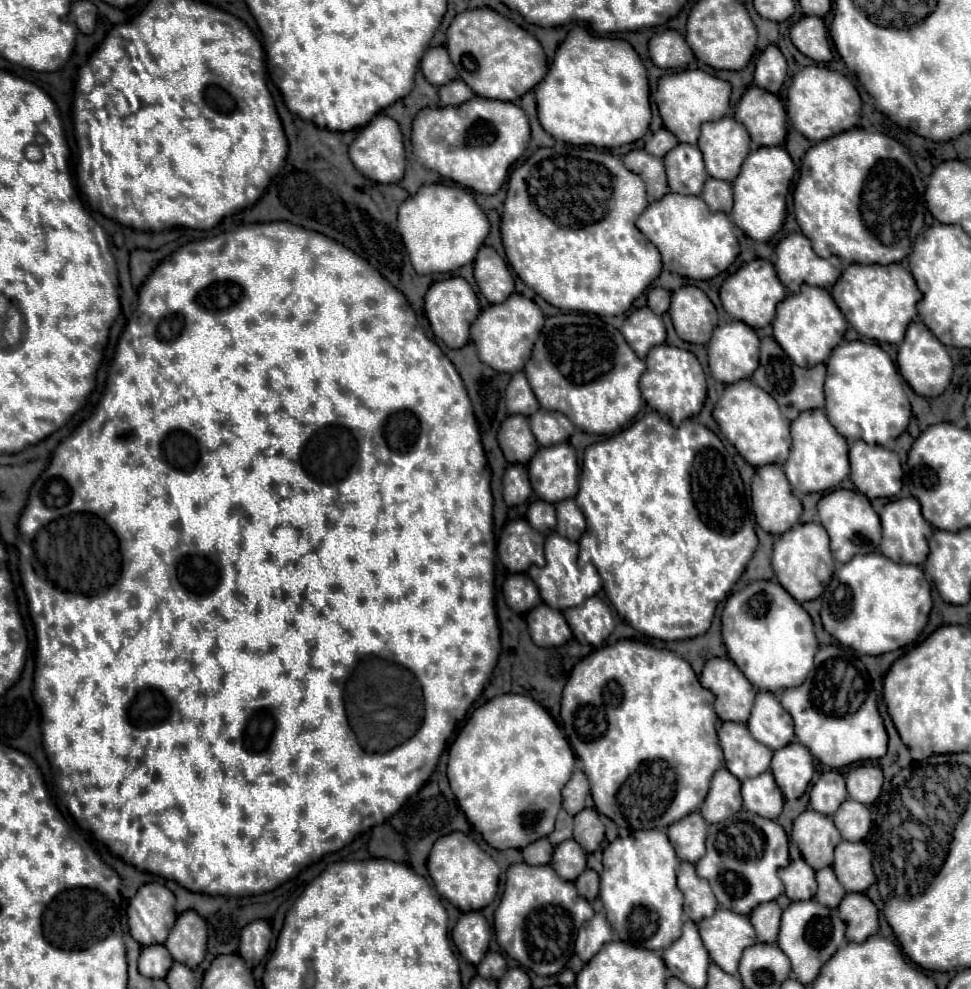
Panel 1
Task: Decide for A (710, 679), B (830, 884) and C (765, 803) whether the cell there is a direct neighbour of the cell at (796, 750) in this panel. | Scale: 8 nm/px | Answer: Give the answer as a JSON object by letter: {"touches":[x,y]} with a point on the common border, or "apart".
{"A":"apart","B":"apart","C":{"touches":[777,784]}}

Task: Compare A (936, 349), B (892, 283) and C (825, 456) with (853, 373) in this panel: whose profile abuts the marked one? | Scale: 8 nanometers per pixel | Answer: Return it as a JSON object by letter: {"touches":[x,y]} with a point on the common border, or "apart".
{"A":{"touches":[899,373]},"B":{"touches":[871,340]},"C":{"touches":[834,426]}}

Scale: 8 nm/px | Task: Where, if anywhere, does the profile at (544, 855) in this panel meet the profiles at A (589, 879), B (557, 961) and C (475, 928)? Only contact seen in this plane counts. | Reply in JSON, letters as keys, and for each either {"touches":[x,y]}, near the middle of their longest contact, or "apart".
{"A":"apart","B":{"touches":[535,865]},"C":"apart"}

